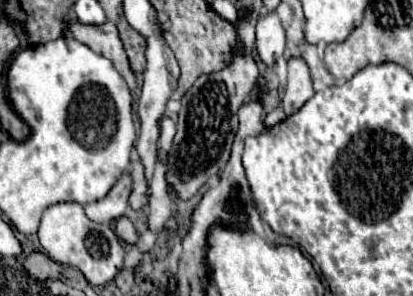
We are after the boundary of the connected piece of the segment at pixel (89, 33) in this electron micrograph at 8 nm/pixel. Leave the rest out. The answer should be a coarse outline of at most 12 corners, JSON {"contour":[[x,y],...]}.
{"contour":[[80,21],[68,31],[110,59],[116,71],[136,89],[136,75],[128,65],[118,29],[112,23],[100,27]]}

